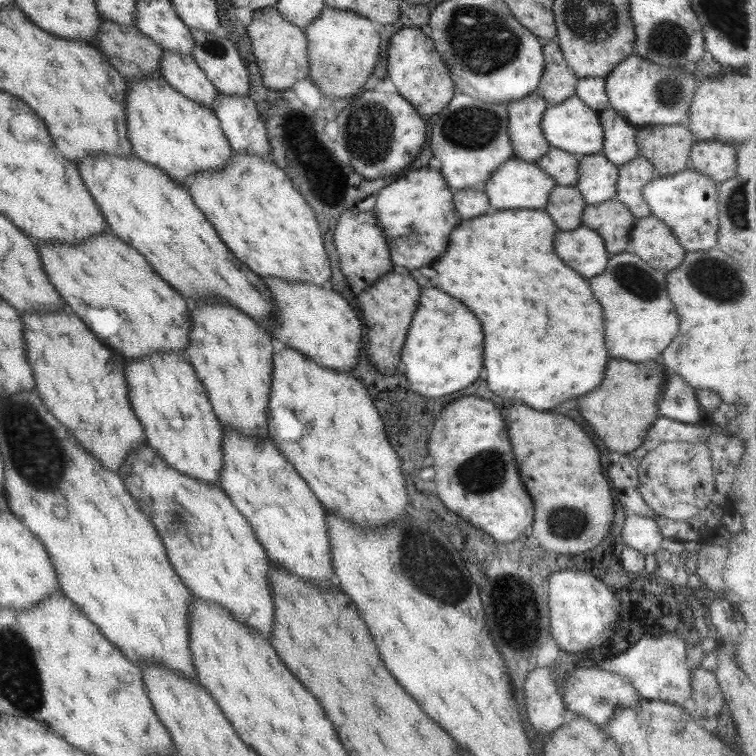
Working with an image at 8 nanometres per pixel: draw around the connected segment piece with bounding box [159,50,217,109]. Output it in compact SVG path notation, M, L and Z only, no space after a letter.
M163 51L159 63L160 76L179 94L211 109L215 100L215 87L189 55Z

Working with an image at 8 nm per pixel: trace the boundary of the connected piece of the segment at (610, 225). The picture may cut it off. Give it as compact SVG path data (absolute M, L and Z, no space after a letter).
M614 198L581 210L581 224L597 232L610 255L628 250L629 232L635 223L629 209Z

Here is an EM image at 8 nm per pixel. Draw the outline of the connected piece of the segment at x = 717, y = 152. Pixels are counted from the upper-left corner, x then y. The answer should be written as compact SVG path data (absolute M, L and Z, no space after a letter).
M695 140L688 162L690 168L715 180L715 184L735 176L735 150L726 144Z

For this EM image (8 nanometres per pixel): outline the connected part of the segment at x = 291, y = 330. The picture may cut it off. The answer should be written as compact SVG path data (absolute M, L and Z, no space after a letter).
M265 280L265 284L271 290L275 306L279 308L279 324L273 330L277 345L293 348L323 368L350 373L359 358L364 327L355 310L349 308L349 304L335 291L325 292L313 284L283 280Z

